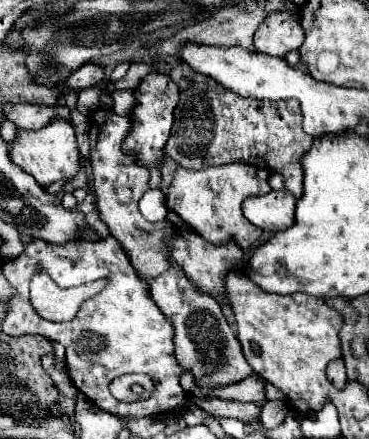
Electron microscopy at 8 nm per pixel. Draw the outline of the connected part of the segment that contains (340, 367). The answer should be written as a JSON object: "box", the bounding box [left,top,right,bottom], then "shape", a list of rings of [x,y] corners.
{"box":[327,360,345,388],"shape":[[[335,360],[335,362],[331,362],[329,364],[329,368],[327,368],[327,376],[329,376],[329,380],[337,386],[337,388],[343,388],[343,384],[345,384],[345,364],[343,364],[343,360]]]}

